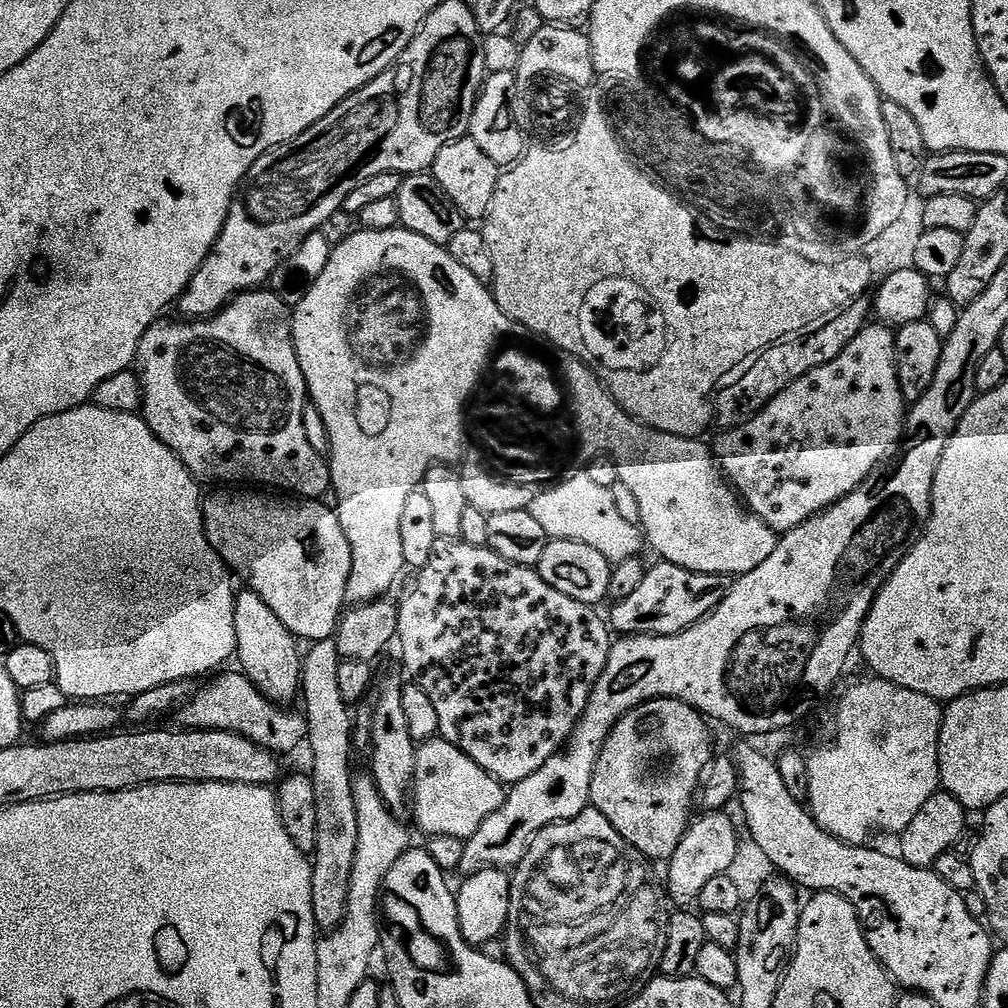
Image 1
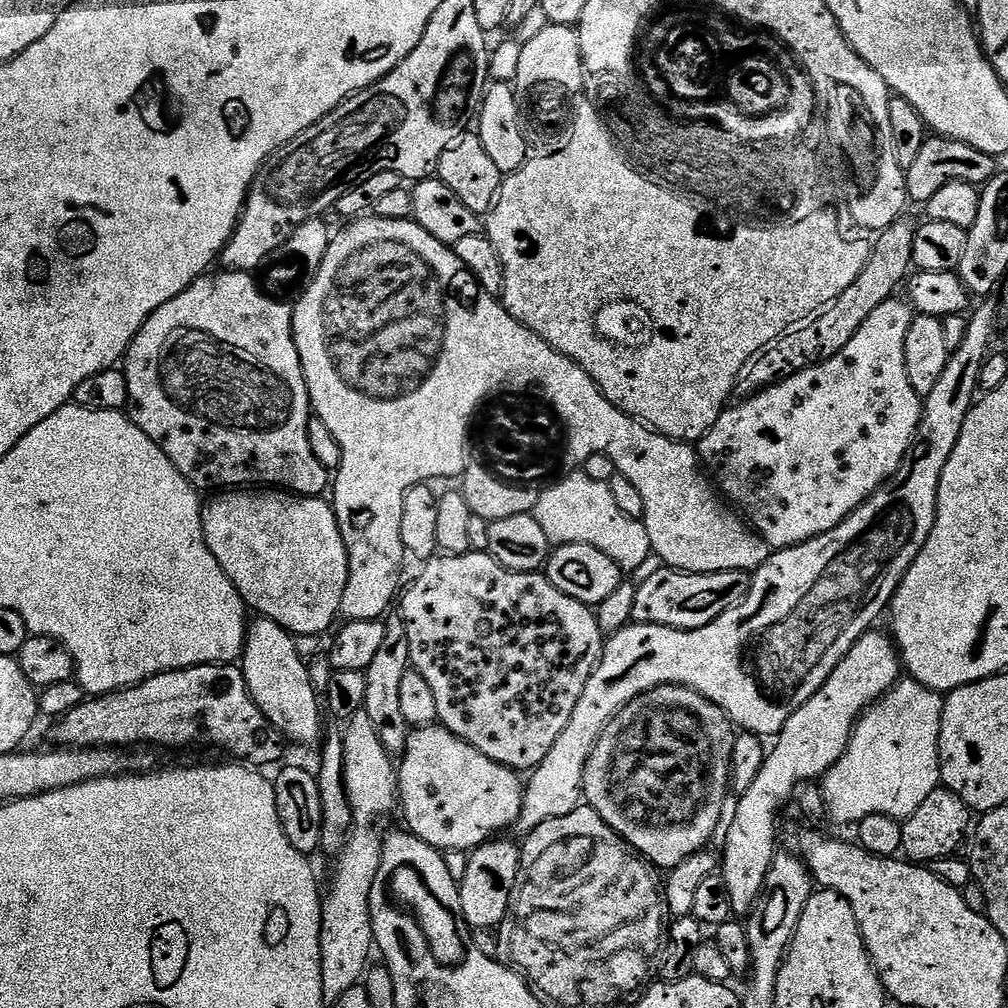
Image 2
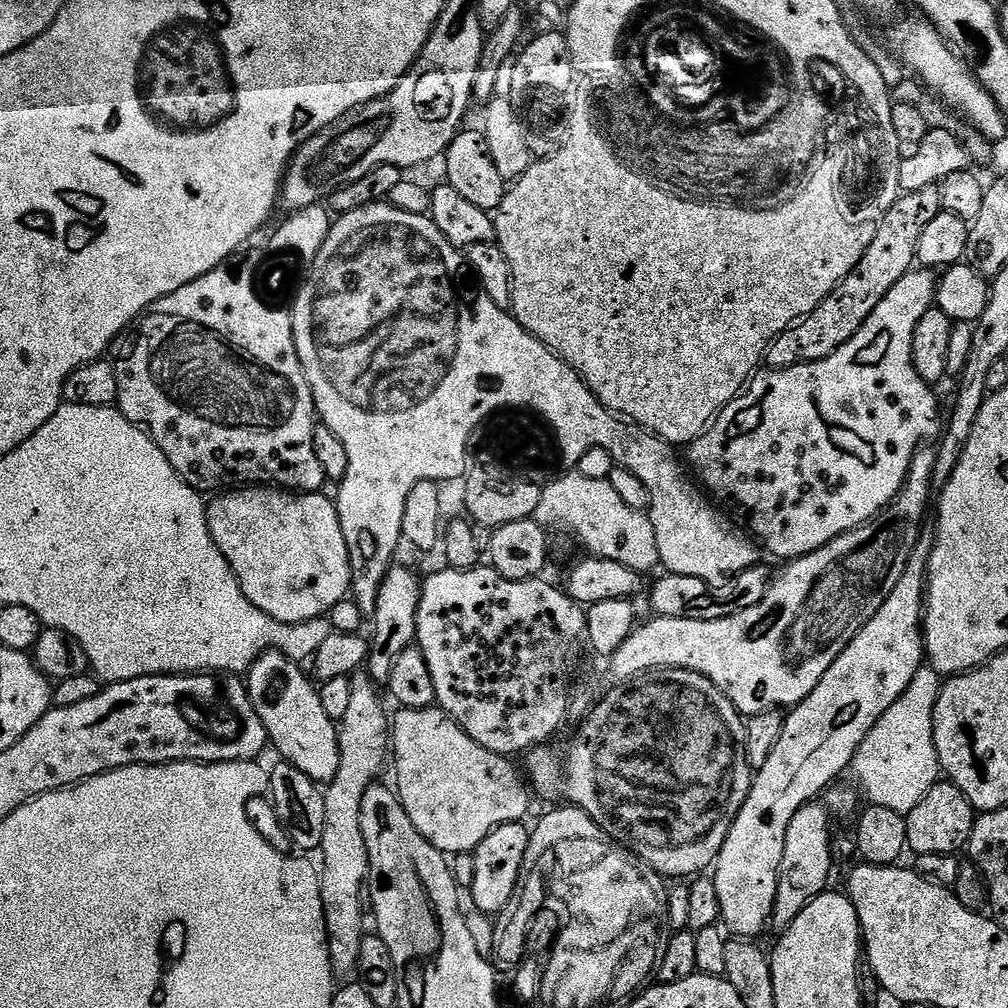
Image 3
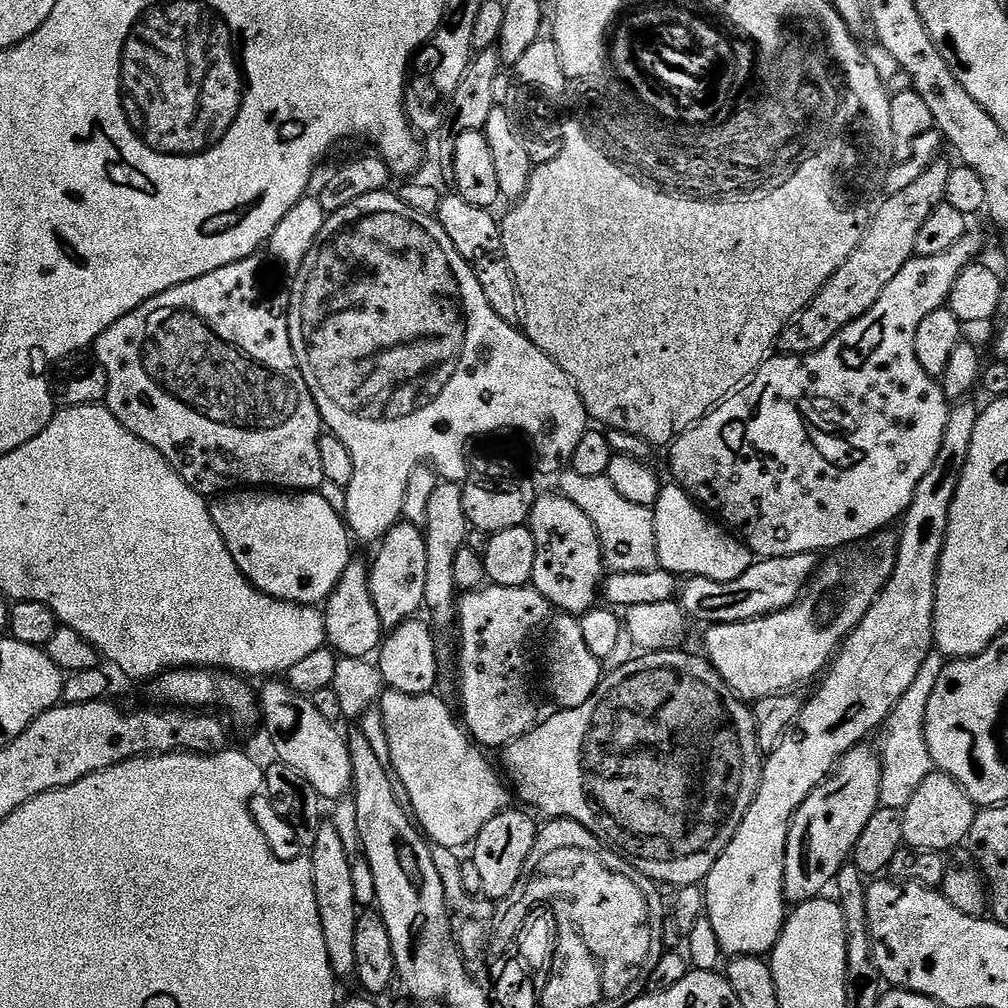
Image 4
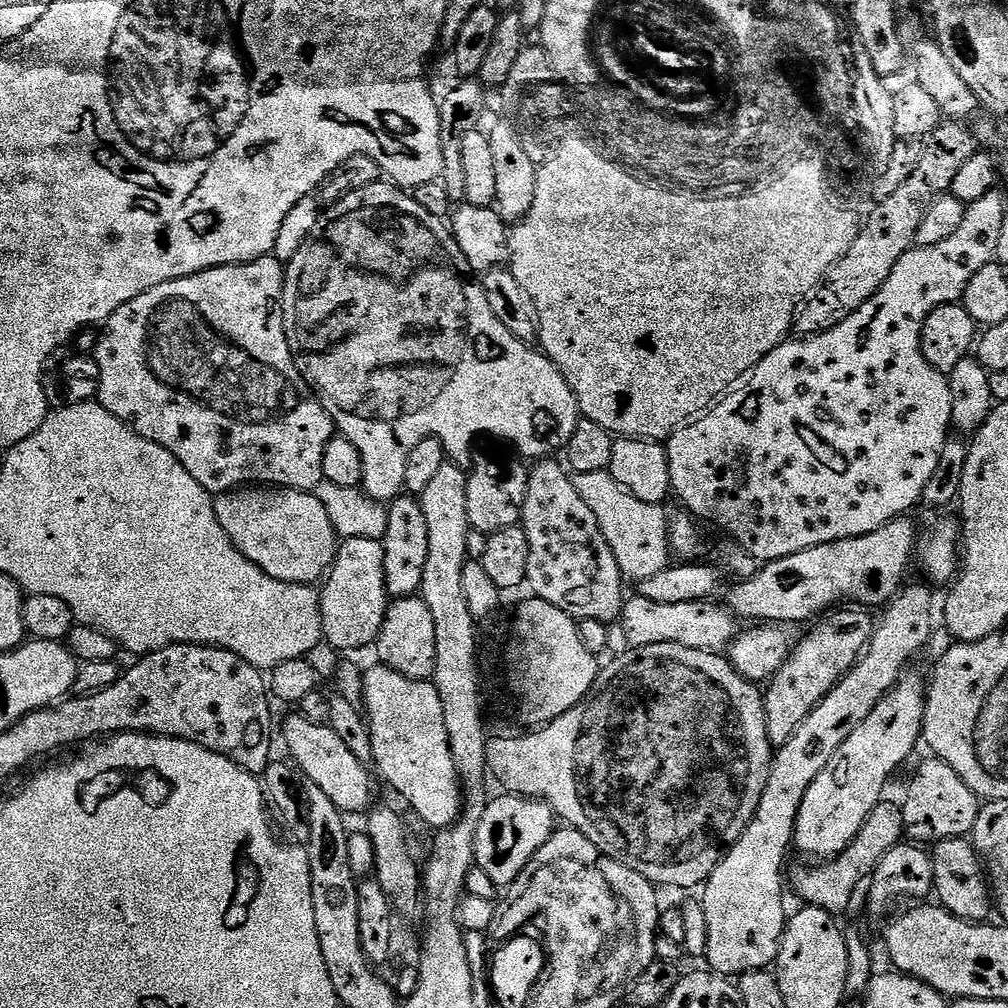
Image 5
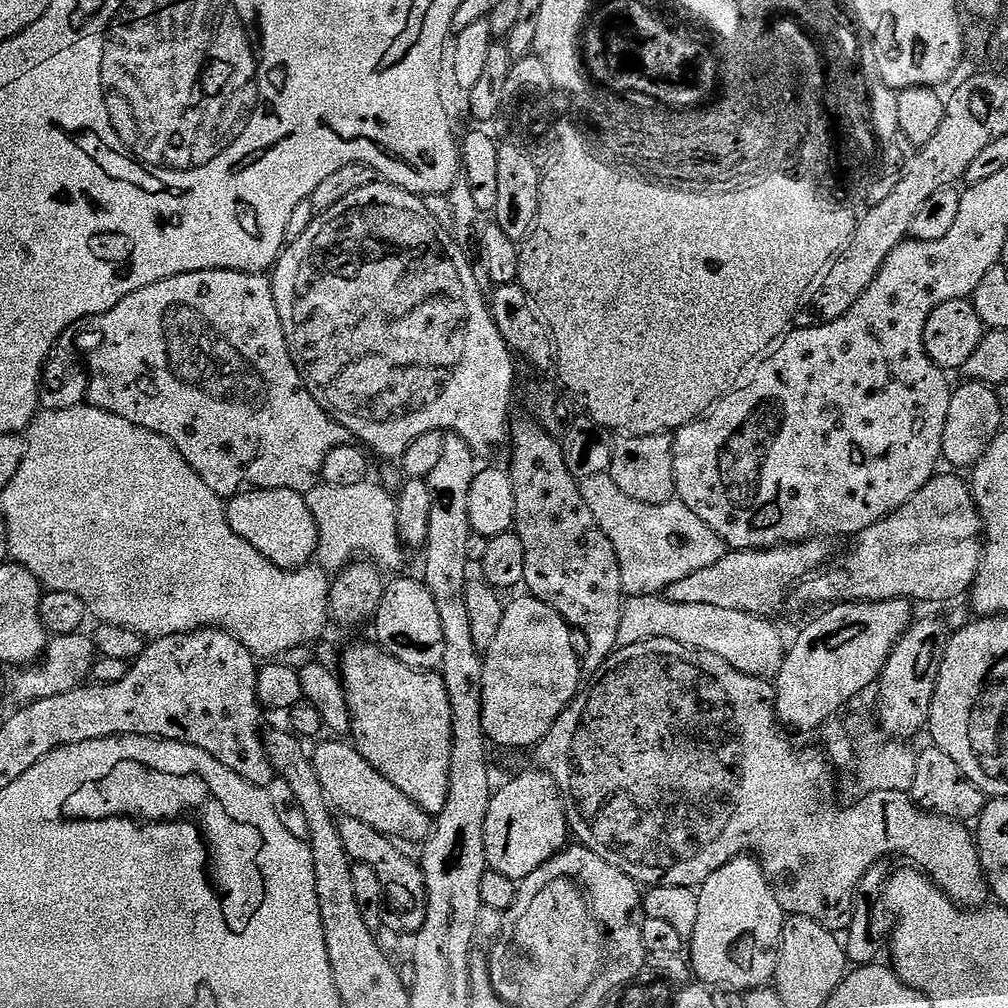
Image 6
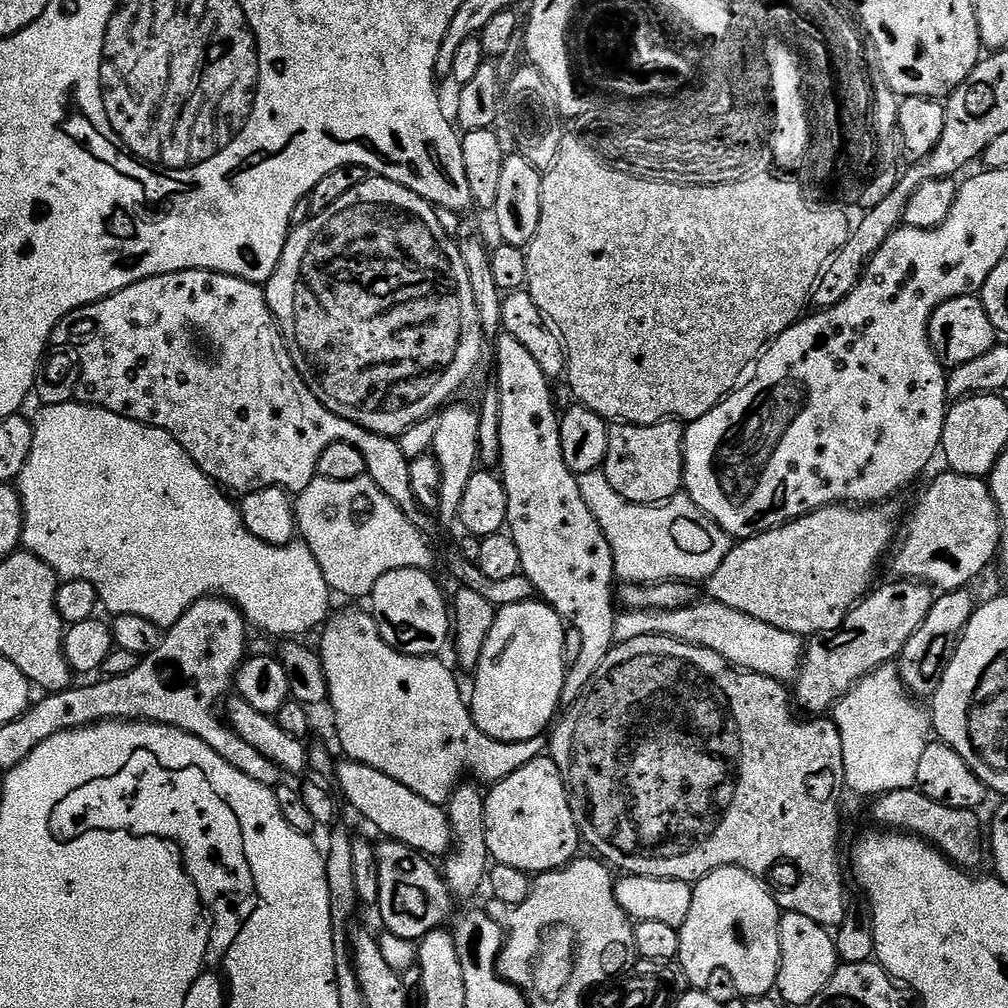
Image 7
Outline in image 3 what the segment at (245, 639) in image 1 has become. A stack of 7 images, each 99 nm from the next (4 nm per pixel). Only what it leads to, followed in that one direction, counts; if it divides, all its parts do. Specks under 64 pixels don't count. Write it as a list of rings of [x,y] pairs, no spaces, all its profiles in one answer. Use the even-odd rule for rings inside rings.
[[[264,652],[260,655],[246,673],[248,697],[262,722],[268,731],[271,747],[280,751],[281,761],[293,764],[302,774],[306,774],[317,784],[326,786],[338,774],[338,762],[340,761],[340,747],[338,746],[337,721],[331,720],[326,710],[322,710],[322,698],[317,685],[310,679],[309,673],[303,672],[301,665],[295,660],[286,658],[281,652]]]

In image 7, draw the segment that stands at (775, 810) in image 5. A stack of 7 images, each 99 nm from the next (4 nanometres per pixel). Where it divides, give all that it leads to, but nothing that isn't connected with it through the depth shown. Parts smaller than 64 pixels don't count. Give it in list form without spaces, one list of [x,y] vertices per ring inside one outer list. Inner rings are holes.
[[[719,868],[697,880],[692,889],[690,914],[680,930],[680,954],[678,963],[685,971],[689,985],[696,990],[709,986],[715,972],[728,972],[732,984],[744,995],[755,998],[769,995],[776,987],[780,969],[780,917],[782,909],[771,888],[759,876],[750,874],[741,868]]]

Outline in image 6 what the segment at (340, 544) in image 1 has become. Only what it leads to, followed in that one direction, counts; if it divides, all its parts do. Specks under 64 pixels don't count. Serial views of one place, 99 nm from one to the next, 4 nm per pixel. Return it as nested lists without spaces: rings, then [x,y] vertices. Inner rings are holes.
[[[258,488],[241,490],[227,501],[228,521],[234,530],[262,558],[274,562],[279,568],[303,568],[316,555],[318,526],[310,514],[307,499],[301,493],[285,488]]]

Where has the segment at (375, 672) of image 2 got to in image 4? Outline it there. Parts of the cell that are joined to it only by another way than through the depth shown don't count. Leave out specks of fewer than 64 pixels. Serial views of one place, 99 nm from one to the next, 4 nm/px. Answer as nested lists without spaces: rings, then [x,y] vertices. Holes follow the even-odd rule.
[[[395,524],[379,541],[376,561],[370,564],[368,582],[370,597],[381,618],[384,630],[391,630],[413,619],[424,608],[426,598],[426,538],[421,525]]]

